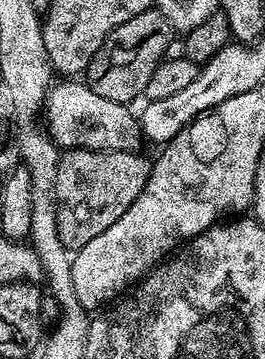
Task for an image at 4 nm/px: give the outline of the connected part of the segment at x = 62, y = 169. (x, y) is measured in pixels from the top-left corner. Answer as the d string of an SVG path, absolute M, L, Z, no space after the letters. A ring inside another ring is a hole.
M67 150L57 160L57 228L59 240L70 251L82 250L87 240L107 232L143 192L149 179L150 159L131 150Z

